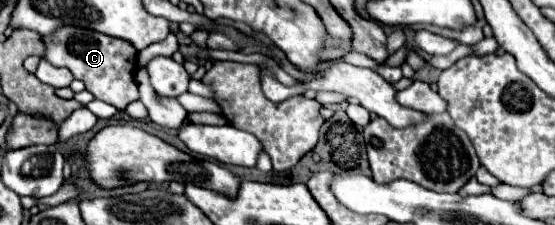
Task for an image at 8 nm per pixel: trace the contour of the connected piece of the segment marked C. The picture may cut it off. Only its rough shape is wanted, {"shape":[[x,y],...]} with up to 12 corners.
{"shape":[[62,26],[46,60],[118,110],[140,96],[136,48]]}

